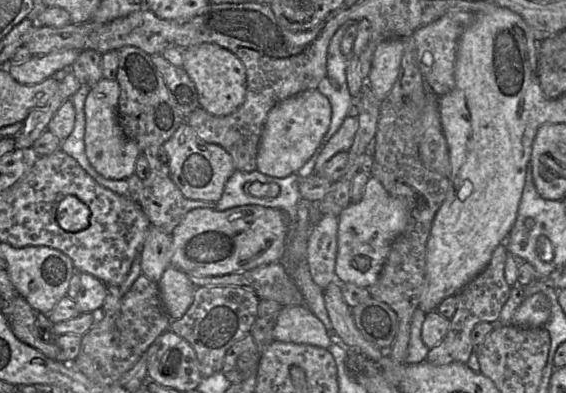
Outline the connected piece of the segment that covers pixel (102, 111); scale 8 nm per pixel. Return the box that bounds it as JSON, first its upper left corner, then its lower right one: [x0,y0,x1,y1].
[85,79,139,180]

